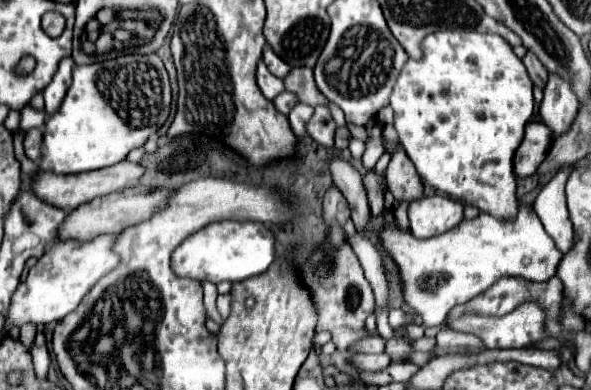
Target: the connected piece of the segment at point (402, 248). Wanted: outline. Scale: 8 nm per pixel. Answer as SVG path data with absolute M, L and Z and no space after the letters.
M519 204L519 212L511 220L499 220L487 212L481 212L475 220L463 220L451 232L427 240L417 240L411 236L411 232L401 232L393 224L387 224L381 232L381 244L397 262L401 270L401 280L405 284L405 302L423 318L423 326L441 326L451 308L471 302L487 288L491 288L495 280L515 276L529 282L547 282L555 276L559 260L563 258L563 252L545 232L535 210L525 204Z

